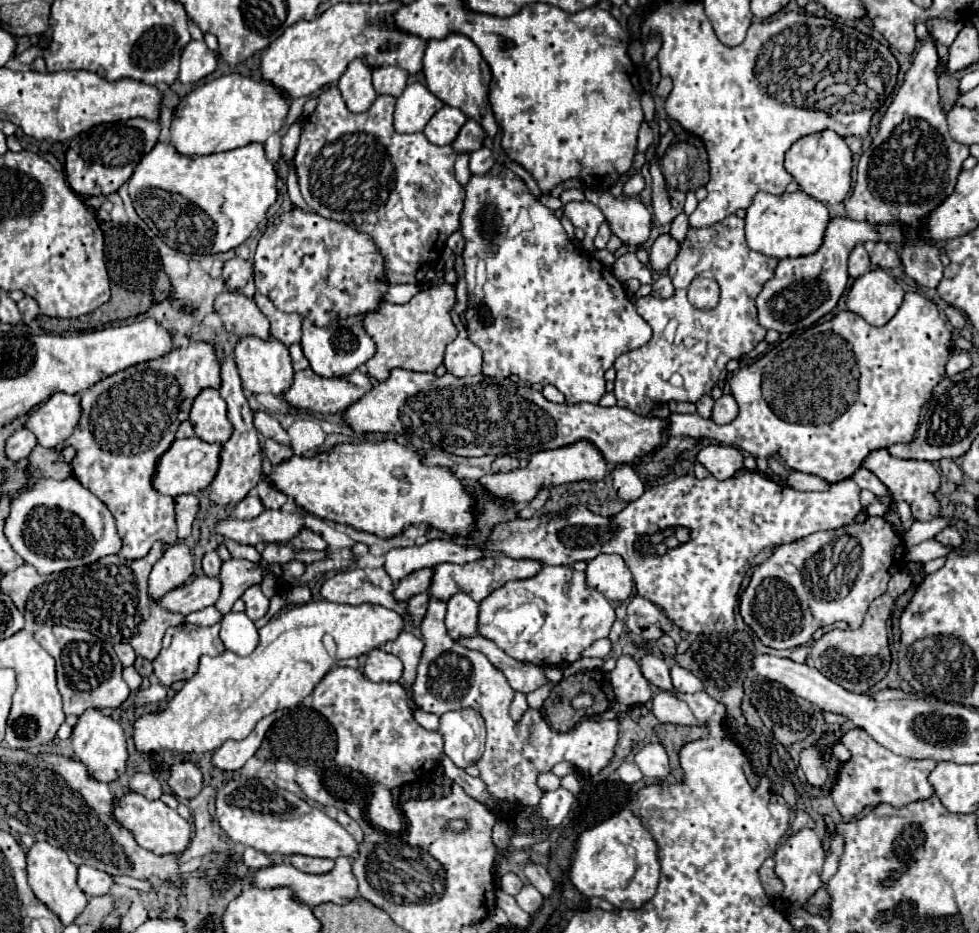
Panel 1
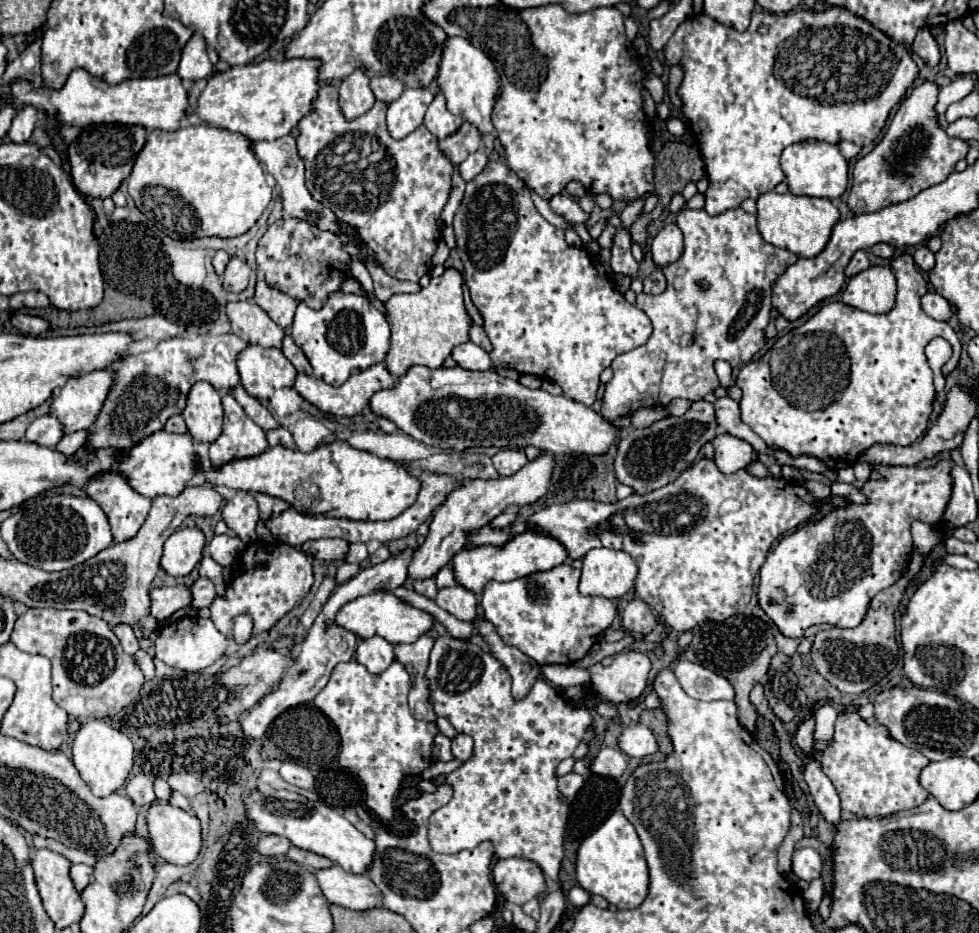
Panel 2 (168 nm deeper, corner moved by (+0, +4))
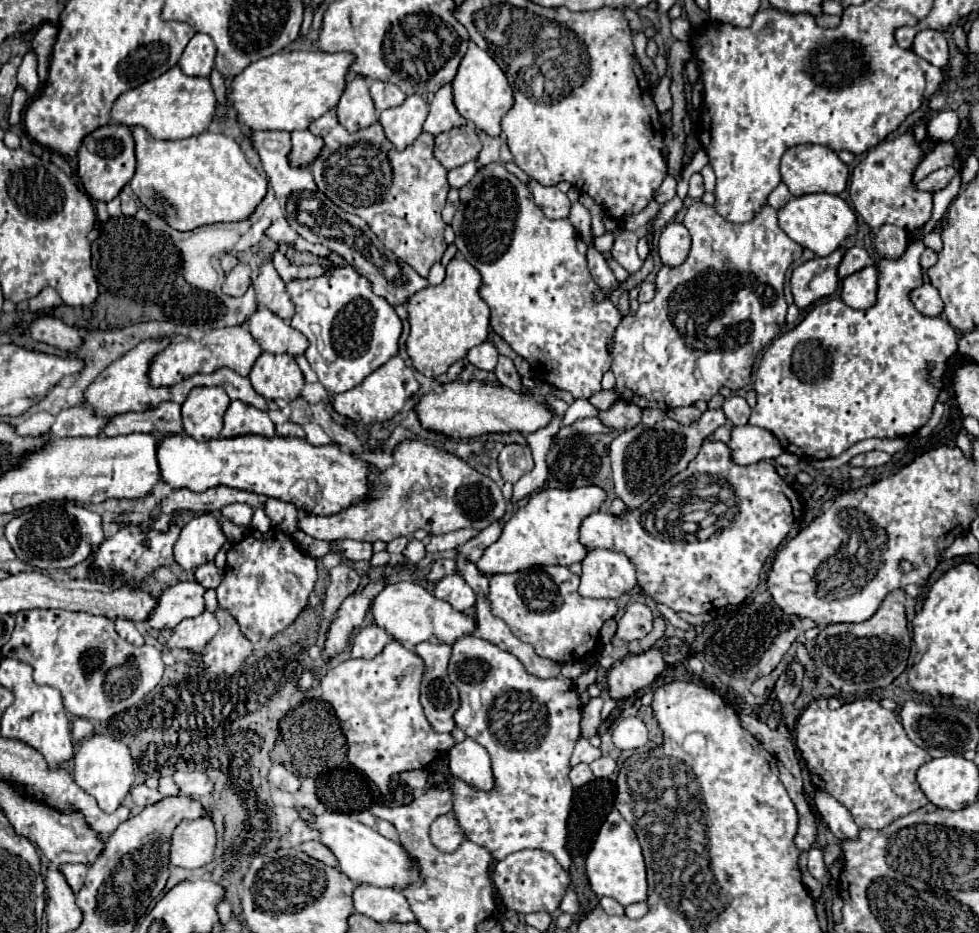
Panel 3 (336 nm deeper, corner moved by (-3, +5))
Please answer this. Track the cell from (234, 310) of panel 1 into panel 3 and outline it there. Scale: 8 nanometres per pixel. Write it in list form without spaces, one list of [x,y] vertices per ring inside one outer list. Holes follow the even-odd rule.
[[[258,305],[258,309],[246,319],[250,335],[260,343],[260,347],[268,353],[288,353],[302,355],[308,347],[306,337],[292,329],[288,321],[280,319],[266,307]]]

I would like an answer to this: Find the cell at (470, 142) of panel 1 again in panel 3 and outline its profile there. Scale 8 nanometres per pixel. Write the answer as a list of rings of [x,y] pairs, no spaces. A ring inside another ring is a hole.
[[[468,123],[464,127],[456,127],[446,133],[440,133],[436,137],[434,155],[446,169],[454,169],[468,163],[470,159],[476,159],[480,149],[482,143],[478,139],[478,133],[474,125]]]

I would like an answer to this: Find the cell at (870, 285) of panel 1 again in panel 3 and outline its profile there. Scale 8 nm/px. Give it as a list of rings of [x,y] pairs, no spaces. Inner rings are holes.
[[[876,265],[866,267],[842,281],[842,301],[852,309],[868,309],[876,303],[878,271]]]

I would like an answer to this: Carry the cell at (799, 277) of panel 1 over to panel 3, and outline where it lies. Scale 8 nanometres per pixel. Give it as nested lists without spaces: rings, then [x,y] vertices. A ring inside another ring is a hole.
[[[844,247],[828,257],[814,257],[792,271],[790,287],[798,309],[806,309],[814,301],[832,295],[838,289],[838,265],[844,257]]]

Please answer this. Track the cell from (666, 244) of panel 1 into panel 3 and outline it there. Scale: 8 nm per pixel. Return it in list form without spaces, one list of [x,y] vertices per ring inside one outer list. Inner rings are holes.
[[[668,223],[658,241],[658,253],[664,265],[680,265],[690,251],[690,233],[682,223]]]

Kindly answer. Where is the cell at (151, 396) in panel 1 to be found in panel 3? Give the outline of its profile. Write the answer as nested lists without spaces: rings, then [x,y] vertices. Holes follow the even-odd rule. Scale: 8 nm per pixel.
[[[222,327],[212,329],[206,333],[198,343],[194,341],[182,341],[182,343],[170,343],[166,349],[156,353],[148,367],[148,381],[152,387],[172,387],[184,379],[190,379],[198,373],[214,373],[218,369],[232,369],[238,375],[246,377],[250,373],[250,367],[254,365],[256,357],[262,353],[260,345],[252,339],[246,327]]]

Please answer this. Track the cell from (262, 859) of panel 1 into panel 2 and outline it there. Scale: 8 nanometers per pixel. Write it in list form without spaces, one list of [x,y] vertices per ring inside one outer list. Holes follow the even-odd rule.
[[[269,834],[259,842],[259,852],[265,856],[275,856],[275,854],[285,854],[291,848],[291,842],[285,836],[275,836]]]

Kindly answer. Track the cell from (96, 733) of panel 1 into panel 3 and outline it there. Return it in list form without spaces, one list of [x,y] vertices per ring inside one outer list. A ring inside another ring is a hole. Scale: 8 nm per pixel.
[[[94,733],[86,737],[74,753],[74,781],[98,801],[102,811],[116,811],[134,783],[134,761],[128,745],[110,735]]]

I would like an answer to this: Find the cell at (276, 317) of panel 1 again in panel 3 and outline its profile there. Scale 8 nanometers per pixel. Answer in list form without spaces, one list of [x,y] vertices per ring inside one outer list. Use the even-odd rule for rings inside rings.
[[[270,261],[262,267],[262,273],[256,277],[254,289],[260,305],[268,307],[280,319],[288,321],[294,317],[294,303],[286,291],[286,283],[278,275],[278,271],[270,265]]]

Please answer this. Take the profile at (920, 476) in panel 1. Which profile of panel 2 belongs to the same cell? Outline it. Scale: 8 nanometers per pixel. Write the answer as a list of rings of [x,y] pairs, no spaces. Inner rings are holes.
[[[951,458],[927,468],[874,466],[884,478],[863,484],[861,492],[867,504],[845,502],[819,522],[783,536],[767,554],[759,572],[759,604],[777,628],[789,638],[803,638],[803,632],[813,624],[859,626],[873,596],[903,576],[913,552],[911,522],[921,520],[933,528],[941,526],[951,498],[953,466]]]

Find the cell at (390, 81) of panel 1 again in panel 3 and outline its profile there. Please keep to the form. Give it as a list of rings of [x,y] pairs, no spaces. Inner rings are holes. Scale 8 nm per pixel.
[[[372,81],[370,83],[370,95],[372,95],[378,111],[398,107],[406,99],[406,95],[394,83],[384,83],[384,81]]]

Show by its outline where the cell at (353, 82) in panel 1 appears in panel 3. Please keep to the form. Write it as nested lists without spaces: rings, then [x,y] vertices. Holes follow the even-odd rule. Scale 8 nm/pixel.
[[[360,77],[346,83],[346,89],[338,103],[338,121],[350,131],[360,131],[378,119],[374,101],[368,91],[368,83]]]

